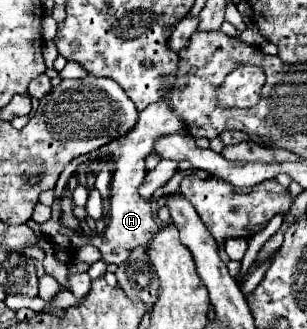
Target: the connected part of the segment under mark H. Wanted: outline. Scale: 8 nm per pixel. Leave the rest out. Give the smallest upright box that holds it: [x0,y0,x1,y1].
[42,98,184,264]

